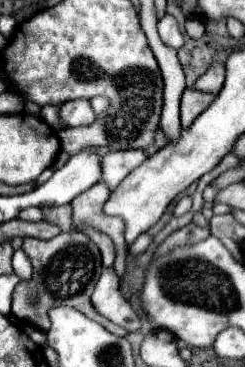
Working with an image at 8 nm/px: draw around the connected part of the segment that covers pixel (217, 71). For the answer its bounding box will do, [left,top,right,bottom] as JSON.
[194,49,228,95]

